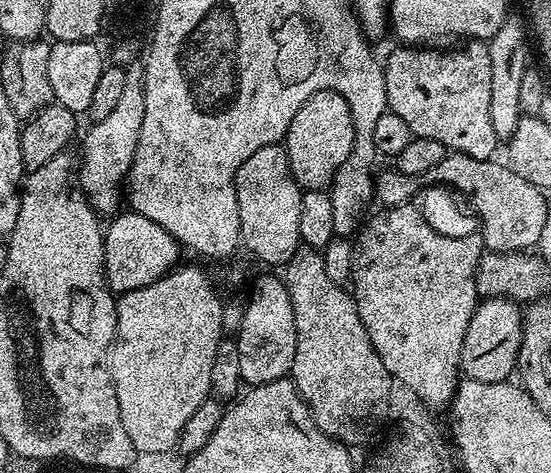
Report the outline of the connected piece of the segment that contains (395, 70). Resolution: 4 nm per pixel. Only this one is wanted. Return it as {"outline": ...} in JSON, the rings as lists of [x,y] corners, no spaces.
{"outline":[[[471,41],[466,45],[463,45],[463,48],[460,51],[435,51],[439,49],[432,49],[427,45],[399,45],[396,46],[396,51],[391,51],[385,55],[385,62],[383,63],[383,72],[385,73],[385,93],[387,94],[387,105],[390,111],[397,113],[397,117],[401,117],[401,121],[405,121],[405,125],[409,125],[412,136],[416,139],[428,139],[429,141],[441,141],[441,145],[447,148],[448,152],[458,153],[460,155],[468,155],[469,157],[477,157],[478,159],[495,159],[497,153],[495,150],[498,147],[501,147],[501,140],[497,137],[497,133],[493,133],[493,120],[489,117],[489,101],[493,98],[493,65],[489,61],[489,46],[486,42],[483,41]]]}

